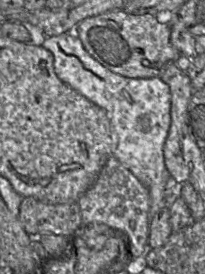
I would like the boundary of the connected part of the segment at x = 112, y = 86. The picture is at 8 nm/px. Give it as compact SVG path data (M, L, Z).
M74 32L46 37L43 48L54 56L54 70L58 78L89 101L104 109L117 137L113 153L124 167L148 189L149 219L163 207L170 210L170 199L176 186L164 163L164 144L171 126L171 92L159 77L128 78L103 67L83 47Z

